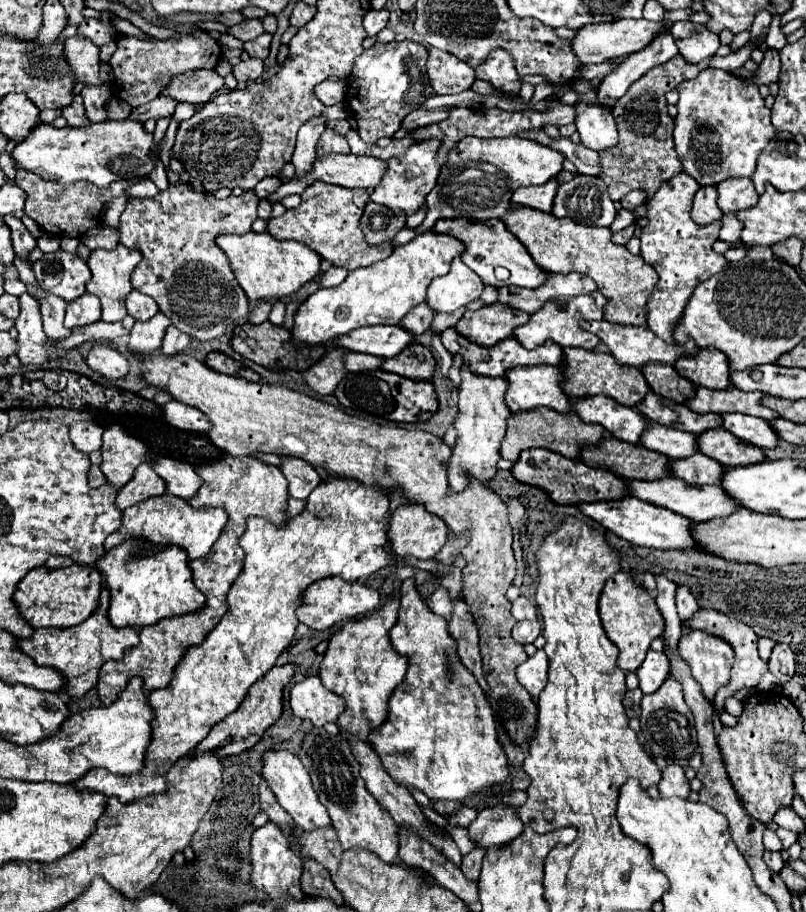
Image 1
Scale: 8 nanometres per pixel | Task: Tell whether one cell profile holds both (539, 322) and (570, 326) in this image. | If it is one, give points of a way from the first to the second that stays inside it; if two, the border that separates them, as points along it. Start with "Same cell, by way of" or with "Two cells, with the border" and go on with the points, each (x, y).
Same cell, by way of (557, 320)

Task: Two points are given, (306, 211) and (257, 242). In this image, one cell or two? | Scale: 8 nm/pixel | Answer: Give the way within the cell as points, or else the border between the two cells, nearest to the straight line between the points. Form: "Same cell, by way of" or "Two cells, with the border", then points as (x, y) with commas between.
Two cells, with the border (267, 232), (279, 240), (294, 240), (305, 243), (310, 249), (316, 251), (323, 260)

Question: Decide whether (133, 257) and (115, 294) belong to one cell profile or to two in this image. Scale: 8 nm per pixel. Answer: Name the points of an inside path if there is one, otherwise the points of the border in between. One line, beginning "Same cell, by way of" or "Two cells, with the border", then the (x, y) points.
Same cell, by way of (119, 275)

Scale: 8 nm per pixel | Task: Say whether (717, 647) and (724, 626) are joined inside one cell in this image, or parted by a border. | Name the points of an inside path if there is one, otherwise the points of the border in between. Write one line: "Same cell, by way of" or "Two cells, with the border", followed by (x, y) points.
Two cells, with the border (689, 630), (710, 632), (712, 635), (728, 640), (734, 648), (735, 661), (731, 670), (729, 685), (722, 687), (716, 693), (713, 701)

